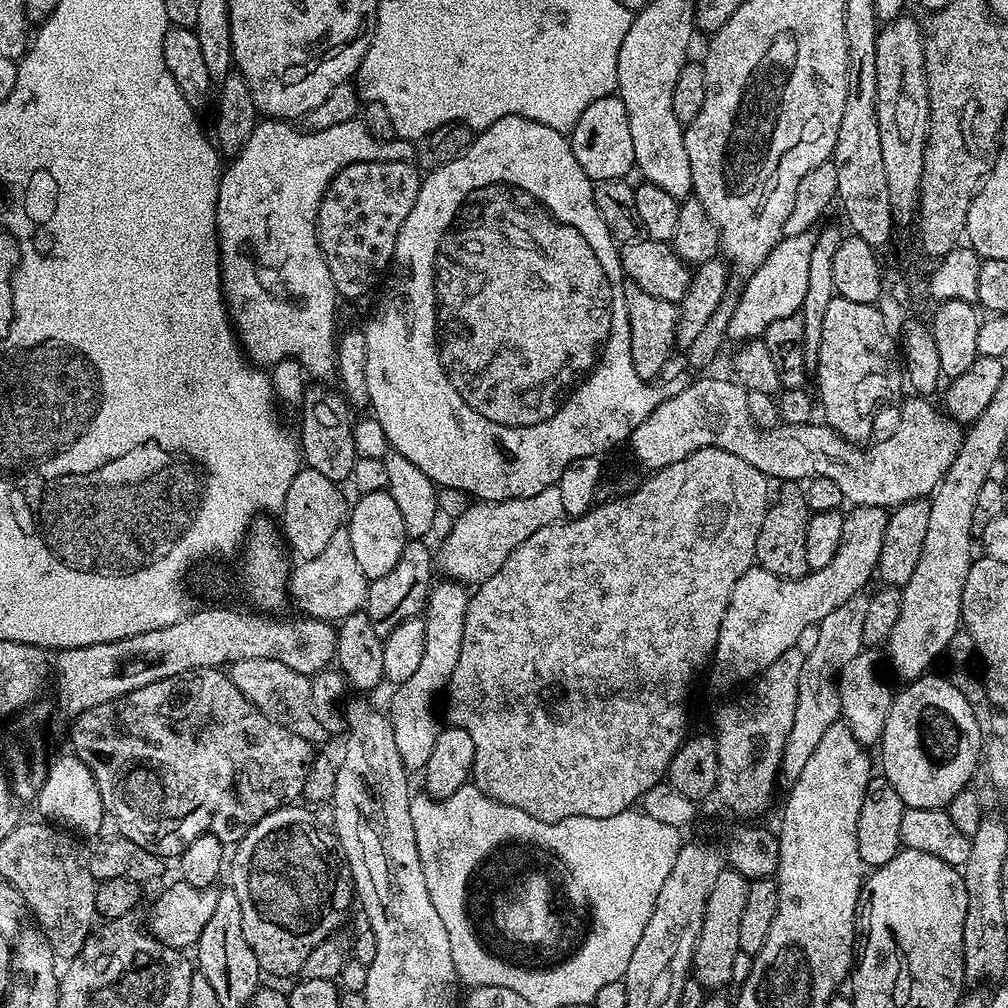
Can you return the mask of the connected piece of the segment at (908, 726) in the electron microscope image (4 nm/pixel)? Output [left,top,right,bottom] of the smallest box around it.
[878,674,982,809]

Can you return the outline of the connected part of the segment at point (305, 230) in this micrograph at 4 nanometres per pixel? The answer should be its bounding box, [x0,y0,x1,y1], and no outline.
[216,118,394,382]

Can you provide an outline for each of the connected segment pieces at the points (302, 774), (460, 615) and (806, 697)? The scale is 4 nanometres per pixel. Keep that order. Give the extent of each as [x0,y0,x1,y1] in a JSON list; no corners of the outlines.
[[71,668,314,858],[390,578,469,773],[779,594,868,786]]

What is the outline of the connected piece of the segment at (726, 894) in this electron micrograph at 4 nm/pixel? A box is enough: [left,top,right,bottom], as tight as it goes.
[691,867,749,990]

